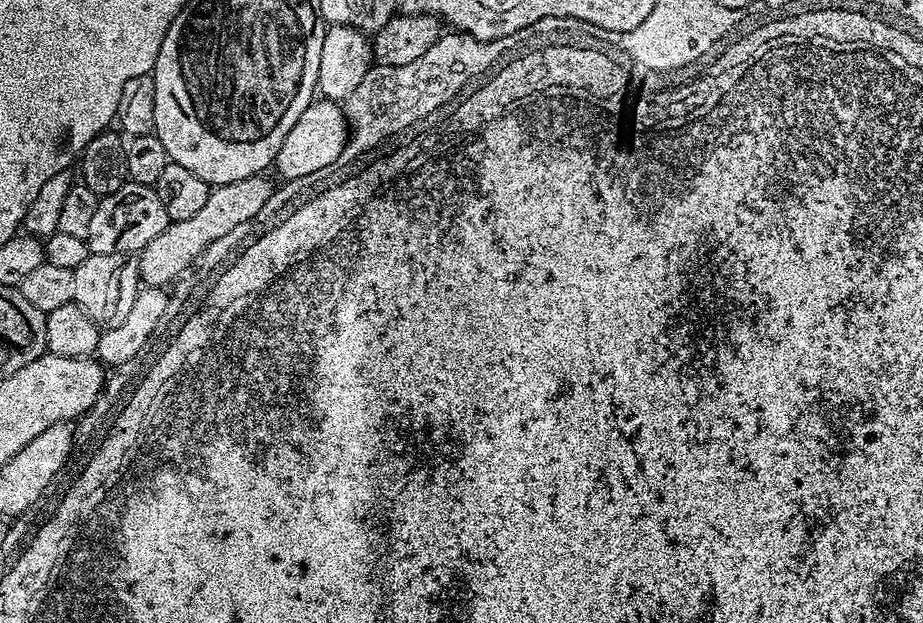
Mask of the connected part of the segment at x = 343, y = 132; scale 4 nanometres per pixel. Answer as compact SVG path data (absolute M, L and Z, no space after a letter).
M323 98L313 99L311 104L302 110L302 118L290 126L290 134L282 138L282 146L278 150L274 161L274 172L281 177L281 181L297 180L306 174L314 174L323 168L331 168L339 160L342 150L348 145L350 139L350 121L346 115L345 109L335 100L326 100Z

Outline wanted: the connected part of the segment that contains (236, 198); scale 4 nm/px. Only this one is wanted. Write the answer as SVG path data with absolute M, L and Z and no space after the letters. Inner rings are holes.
M267 175L242 178L238 182L217 184L209 191L206 203L190 218L173 220L154 242L147 244L138 253L140 262L140 279L149 288L164 288L179 281L199 261L205 250L218 238L226 238L234 226L250 222L266 202L270 202L274 184L267 180ZM169 283L169 284L168 284Z

